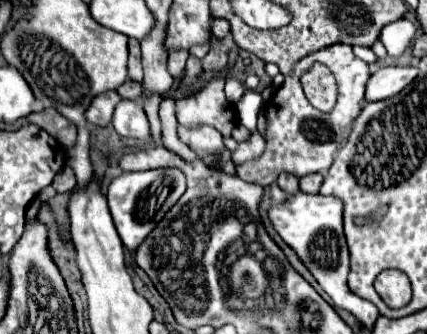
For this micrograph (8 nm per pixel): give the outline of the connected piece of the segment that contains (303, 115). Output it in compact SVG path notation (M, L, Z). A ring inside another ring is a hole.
M332 44L326 46L318 52L312 52L298 60L292 68L290 74L286 74L284 84L274 90L270 100L264 104L264 114L266 114L266 150L260 158L244 162L244 164L234 164L236 166L236 176L240 176L246 182L254 182L260 186L270 186L276 182L280 172L290 172L294 176L306 176L312 172L326 174L330 168L330 162L334 160L334 154L344 138L344 128L352 126L354 118L362 112L364 106L364 90L366 82L370 78L368 64L362 62L360 58L354 56L352 46L348 44ZM310 62L322 62L330 68L330 72L336 76L338 82L338 102L332 112L320 112L310 102L306 100L300 82L296 82L310 66Z

